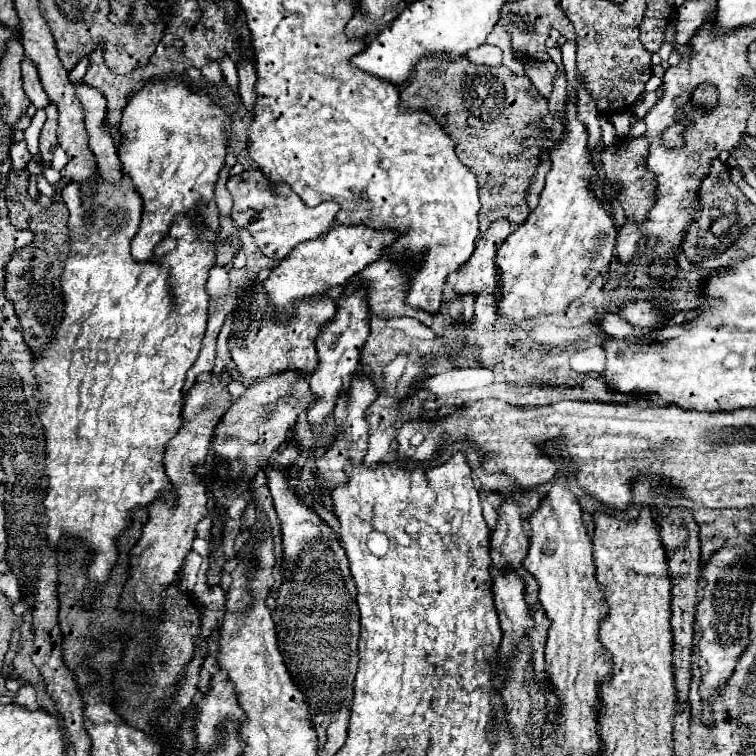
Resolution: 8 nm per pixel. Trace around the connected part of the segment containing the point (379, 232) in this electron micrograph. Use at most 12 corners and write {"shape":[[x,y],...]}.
{"shape":[[335,225],[263,281],[285,317],[349,283],[401,237]]}

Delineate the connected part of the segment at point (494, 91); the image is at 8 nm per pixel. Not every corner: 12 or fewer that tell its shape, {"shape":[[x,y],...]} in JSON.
{"shape":[[423,59],[401,89],[477,175],[479,233],[521,225],[547,101],[505,65]]}

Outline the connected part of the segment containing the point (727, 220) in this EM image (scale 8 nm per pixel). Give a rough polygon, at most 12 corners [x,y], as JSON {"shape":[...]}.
{"shape":[[725,215],[711,227],[715,235],[725,233],[735,225],[737,215]]}

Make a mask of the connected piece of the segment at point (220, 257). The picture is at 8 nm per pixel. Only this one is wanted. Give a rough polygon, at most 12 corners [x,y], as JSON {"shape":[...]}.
{"shape":[[217,239],[217,265],[227,265],[233,259],[233,245],[221,245]]}

